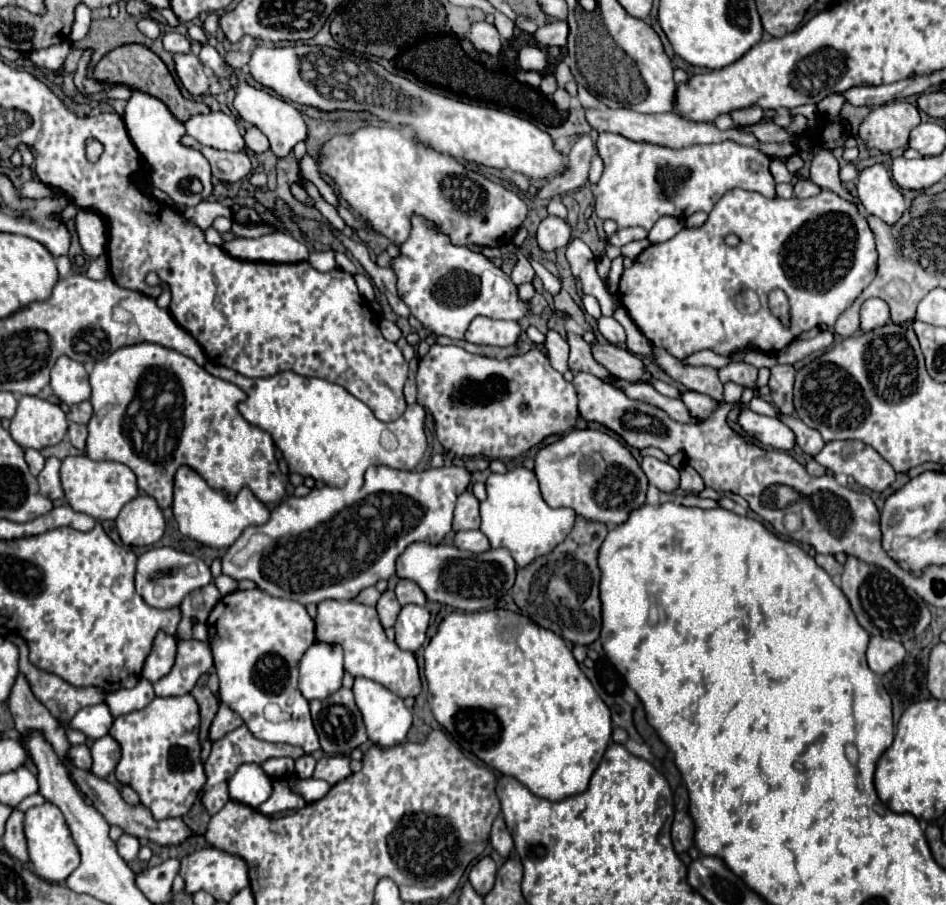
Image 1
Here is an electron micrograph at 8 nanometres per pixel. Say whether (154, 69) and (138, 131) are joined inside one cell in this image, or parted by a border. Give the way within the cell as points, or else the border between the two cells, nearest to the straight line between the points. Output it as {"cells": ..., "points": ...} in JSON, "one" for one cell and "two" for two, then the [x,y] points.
{"cells":"two","points":[[132,91],[146,92],[151,94],[151,96],[155,96],[155,98],[161,100],[171,110],[177,120],[184,123]]}

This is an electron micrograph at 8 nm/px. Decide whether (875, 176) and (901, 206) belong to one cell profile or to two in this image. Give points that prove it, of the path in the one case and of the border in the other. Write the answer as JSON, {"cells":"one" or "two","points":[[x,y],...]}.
{"cells":"one","points":[[890,191]]}

